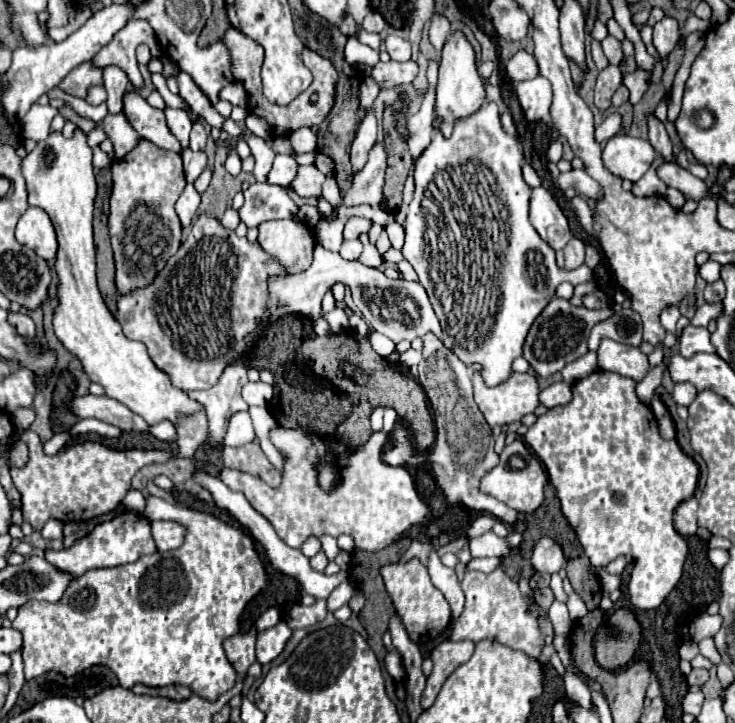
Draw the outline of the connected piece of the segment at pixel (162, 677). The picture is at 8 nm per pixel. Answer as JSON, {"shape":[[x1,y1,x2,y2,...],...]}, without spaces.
{"shape":[[154,494,146,498,144,516,148,520,180,520,186,524,188,536,184,544,178,550,144,556,134,564,88,570,68,586,66,594,56,604,32,600,20,606,12,628,20,630,24,636,22,654,26,680,50,670,74,676,90,666,102,664,118,676,120,686,124,688,132,688,138,682,156,688,184,684,194,694,206,700,216,700,234,686,236,670,224,654,222,640,240,632,240,614,244,614,246,606,268,582,268,572,254,550,252,538,212,514,170,504]]}

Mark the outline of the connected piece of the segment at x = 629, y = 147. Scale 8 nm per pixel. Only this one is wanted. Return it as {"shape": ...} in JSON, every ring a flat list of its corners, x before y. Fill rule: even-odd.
{"shape":[[616,134,602,150,604,168,622,180,640,180,656,158,656,150,642,138]]}

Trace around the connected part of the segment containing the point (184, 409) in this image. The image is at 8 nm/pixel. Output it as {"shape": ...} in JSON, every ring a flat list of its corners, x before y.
{"shape":[[78,130,76,138,64,138,60,132,50,134,44,142,40,142,32,152,28,152,22,160,22,174,26,178,28,186,28,204,42,208,56,230,58,238,58,252,56,252,56,276,58,276,58,290,56,290,56,300,58,306,54,310,54,332,56,338,62,342,62,346,72,352,88,378,92,382,98,382,106,388,106,396,122,402,126,408,130,408,134,414,140,414,148,424,156,424,160,420,170,420,174,422,178,414,192,414,200,410,202,406,194,400,190,400,182,390,174,388,170,384,170,378,160,372,154,362,150,360,146,346,142,342,128,340,122,334,122,328,114,314,108,310,98,284,96,284,96,253,93,238,93,212,94,198,96,198,96,180,94,180,94,170,92,170,92,148,86,144,84,132]]}

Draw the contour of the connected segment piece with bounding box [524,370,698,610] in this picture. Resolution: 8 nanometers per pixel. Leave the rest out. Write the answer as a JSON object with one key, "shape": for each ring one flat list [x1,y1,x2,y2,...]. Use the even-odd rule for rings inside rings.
{"shape":[[596,370,590,376,574,382,572,402,556,406,542,414,524,436,526,444,544,464,548,480,556,488,556,496,560,498,562,514,576,532,584,554,594,566,606,566,608,562,616,560,616,556,632,556,634,560,638,560,640,556,662,546,662,572,666,572,662,592,630,594,632,604,636,608,658,608,682,576,688,546,686,540,674,530,672,514,680,502,694,496,698,482,698,466,680,450,676,440,664,440,660,436,658,422,652,410,642,404,636,396,636,380,620,376,616,372]]}

